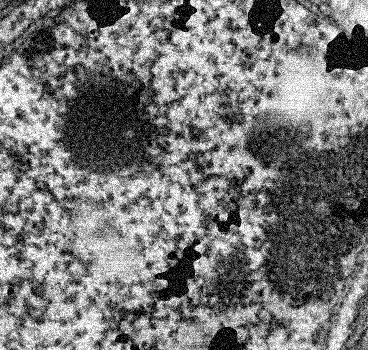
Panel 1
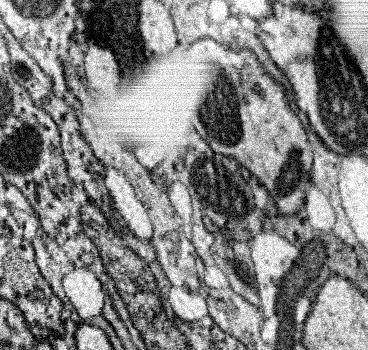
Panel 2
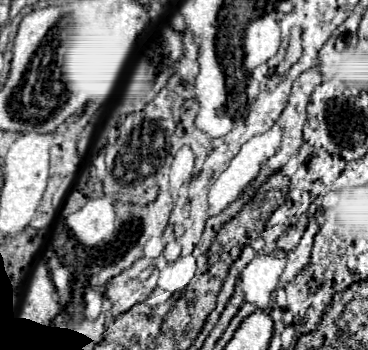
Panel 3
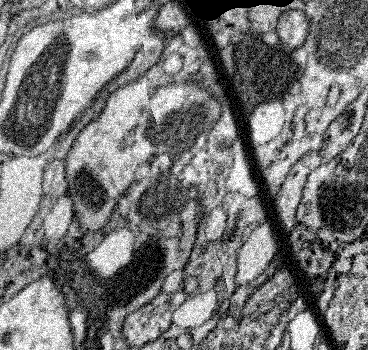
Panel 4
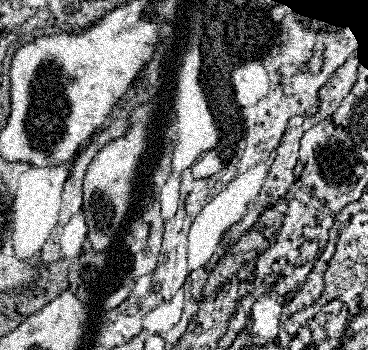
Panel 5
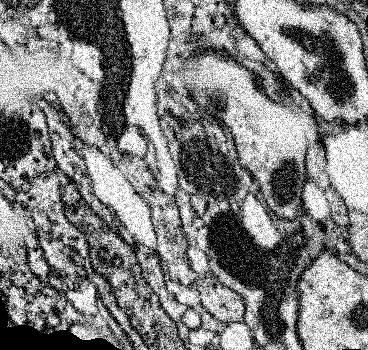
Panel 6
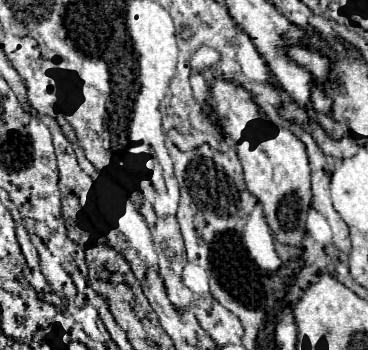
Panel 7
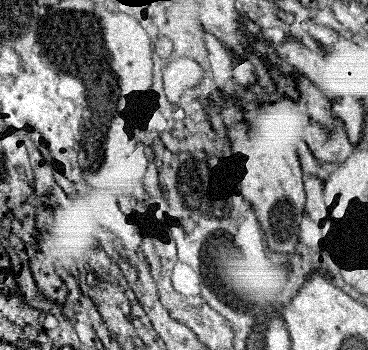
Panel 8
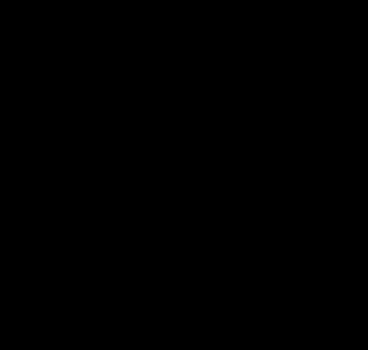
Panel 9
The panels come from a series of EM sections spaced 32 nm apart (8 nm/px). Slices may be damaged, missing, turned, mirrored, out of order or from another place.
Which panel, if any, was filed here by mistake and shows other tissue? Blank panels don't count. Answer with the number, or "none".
1

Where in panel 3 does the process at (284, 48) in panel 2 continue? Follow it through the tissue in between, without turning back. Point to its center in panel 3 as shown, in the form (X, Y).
(60, 53)

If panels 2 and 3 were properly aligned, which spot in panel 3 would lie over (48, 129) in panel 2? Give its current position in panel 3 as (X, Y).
(317, 100)

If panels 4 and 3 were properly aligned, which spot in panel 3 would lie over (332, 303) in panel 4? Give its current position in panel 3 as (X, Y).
(320, 239)

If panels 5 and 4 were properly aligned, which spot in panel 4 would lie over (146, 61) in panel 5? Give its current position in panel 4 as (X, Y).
(151, 67)

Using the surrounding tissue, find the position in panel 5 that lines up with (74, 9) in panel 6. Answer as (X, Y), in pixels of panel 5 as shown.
(255, 31)

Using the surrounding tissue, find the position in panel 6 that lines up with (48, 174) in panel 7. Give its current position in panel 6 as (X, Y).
(42, 161)

